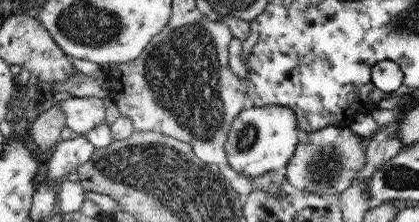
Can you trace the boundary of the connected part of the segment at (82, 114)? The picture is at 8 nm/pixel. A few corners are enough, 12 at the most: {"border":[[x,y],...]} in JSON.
{"border":[[100,97],[60,102],[68,128],[79,135],[104,124]]}

